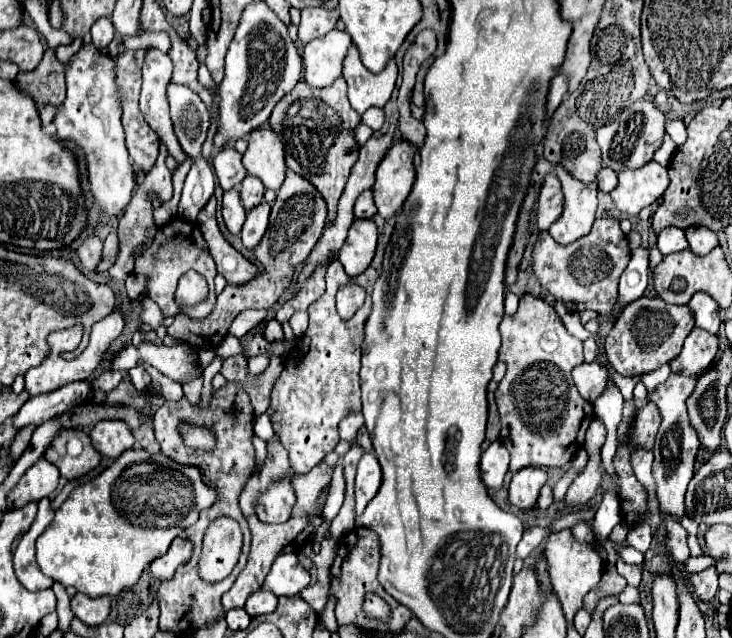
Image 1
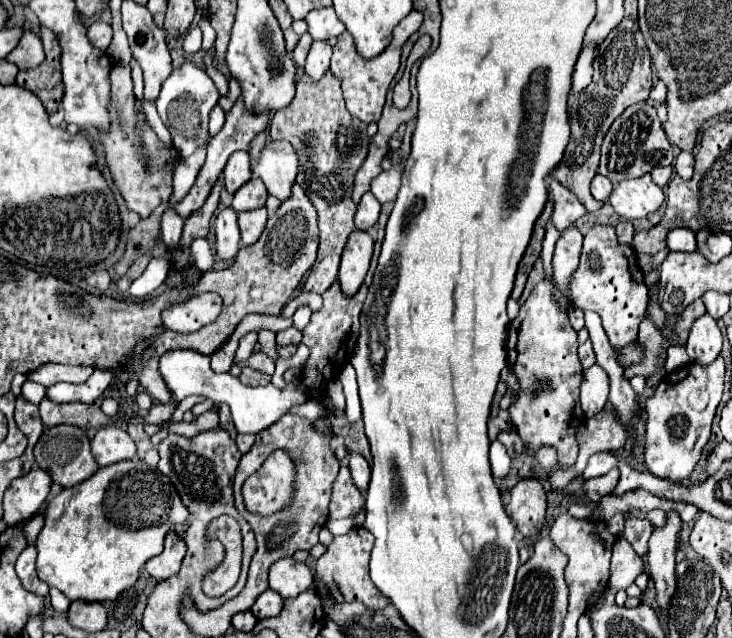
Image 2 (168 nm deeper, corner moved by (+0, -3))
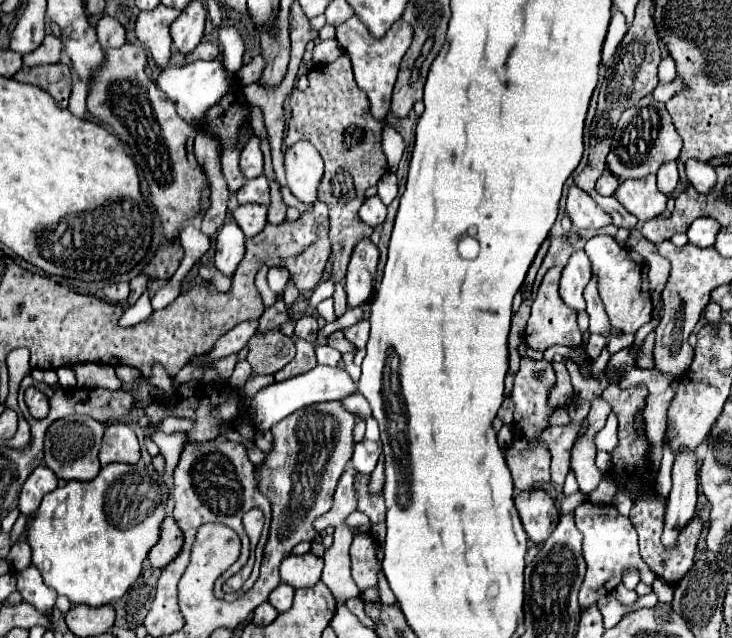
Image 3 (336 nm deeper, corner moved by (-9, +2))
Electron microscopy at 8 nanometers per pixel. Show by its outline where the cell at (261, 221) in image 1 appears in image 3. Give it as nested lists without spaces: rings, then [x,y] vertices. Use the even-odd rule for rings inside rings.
[[[244,204],[232,210],[234,222],[242,228],[246,238],[256,236],[264,226],[266,226],[266,206],[256,206],[256,204]]]

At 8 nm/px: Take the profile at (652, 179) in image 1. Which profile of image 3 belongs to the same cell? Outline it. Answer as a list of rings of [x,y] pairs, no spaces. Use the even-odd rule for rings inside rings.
[[[654,174],[640,180],[624,180],[614,196],[640,222],[652,220],[666,210],[666,196],[656,188]]]

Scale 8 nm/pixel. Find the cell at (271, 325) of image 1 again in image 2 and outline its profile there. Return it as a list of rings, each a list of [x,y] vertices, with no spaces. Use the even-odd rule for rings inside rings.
[[[291,327],[291,329],[285,329],[285,331],[279,331],[277,333],[277,345],[299,345],[301,343],[301,333],[299,329]]]

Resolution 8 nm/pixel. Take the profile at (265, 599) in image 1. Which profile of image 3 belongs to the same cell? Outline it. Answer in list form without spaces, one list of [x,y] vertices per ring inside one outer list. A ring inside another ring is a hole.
[[[280,584],[276,590],[272,590],[268,602],[278,610],[278,612],[286,612],[292,608],[292,600],[294,600],[294,588],[288,584]]]

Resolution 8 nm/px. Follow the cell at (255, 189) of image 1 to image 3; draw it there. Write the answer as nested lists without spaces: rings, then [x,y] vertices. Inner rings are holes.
[[[258,176],[258,178],[252,178],[248,180],[238,192],[236,192],[236,198],[238,198],[238,204],[264,204],[268,206],[270,204],[270,190],[268,190],[268,180],[266,176]]]

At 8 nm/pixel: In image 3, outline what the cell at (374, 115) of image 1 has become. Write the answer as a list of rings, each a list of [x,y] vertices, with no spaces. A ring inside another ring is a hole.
[[[390,126],[384,128],[382,148],[384,148],[384,154],[386,154],[386,158],[388,158],[390,172],[396,172],[396,170],[398,170],[398,162],[400,162],[400,158],[402,158],[402,152],[404,152],[406,144],[404,144],[402,136],[400,136],[394,128],[390,128]]]

